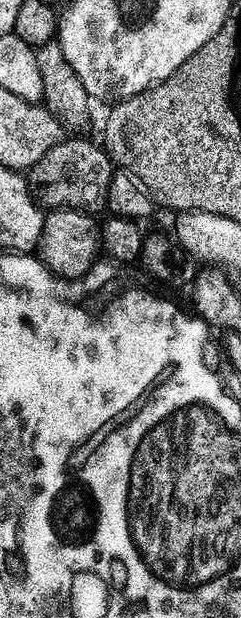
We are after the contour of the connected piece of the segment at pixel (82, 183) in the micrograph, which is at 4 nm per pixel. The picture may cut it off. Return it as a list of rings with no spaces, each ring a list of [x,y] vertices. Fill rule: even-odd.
[[[70,139],[64,140],[57,148],[55,148],[53,151],[49,153],[49,155],[45,155],[45,159],[41,162],[41,164],[35,166],[33,170],[33,177],[34,180],[37,182],[39,180],[39,185],[41,188],[43,188],[43,193],[45,196],[47,196],[46,204],[51,207],[58,207],[60,210],[63,211],[78,211],[82,214],[92,214],[92,215],[99,215],[100,212],[106,210],[108,208],[108,201],[110,199],[110,187],[111,187],[111,181],[115,177],[115,172],[117,170],[117,166],[114,161],[111,159],[111,154],[107,152],[106,148],[100,147],[99,149],[97,146],[94,145],[91,141],[70,141]]]

